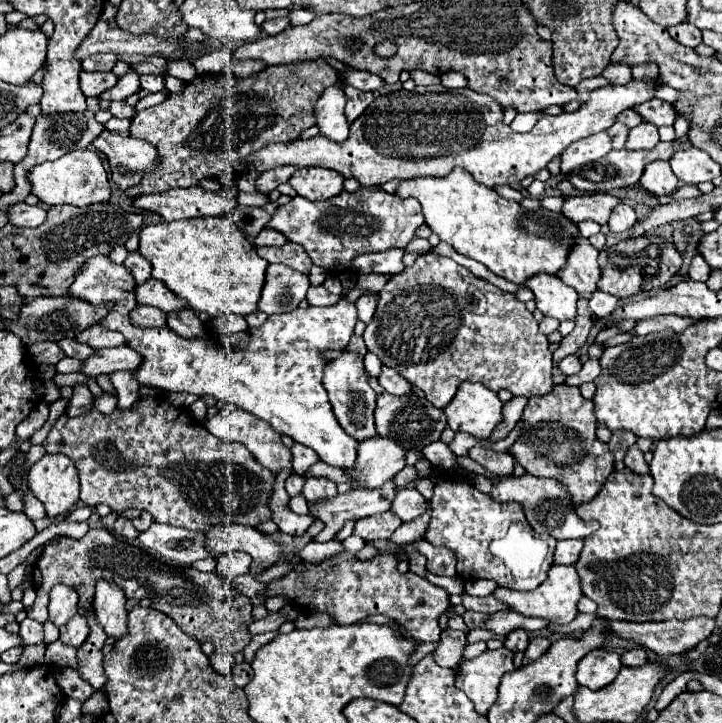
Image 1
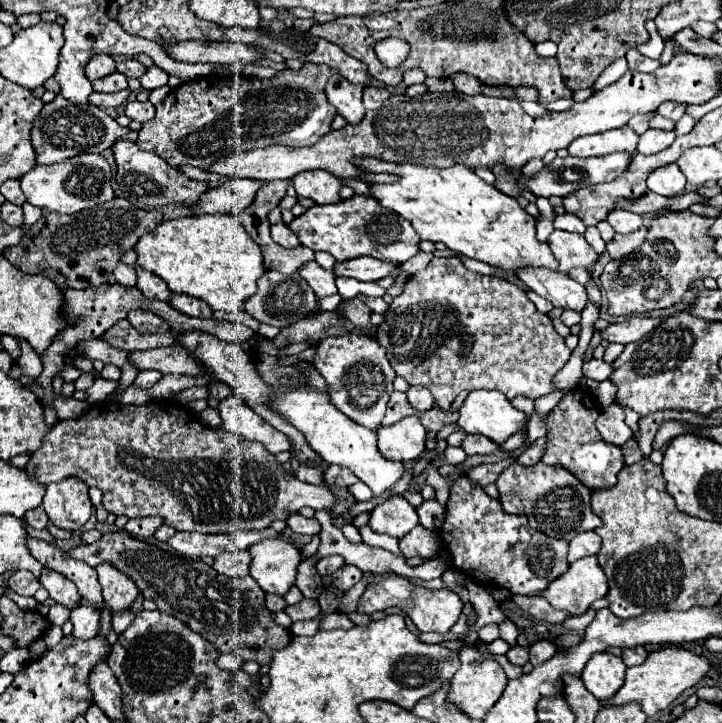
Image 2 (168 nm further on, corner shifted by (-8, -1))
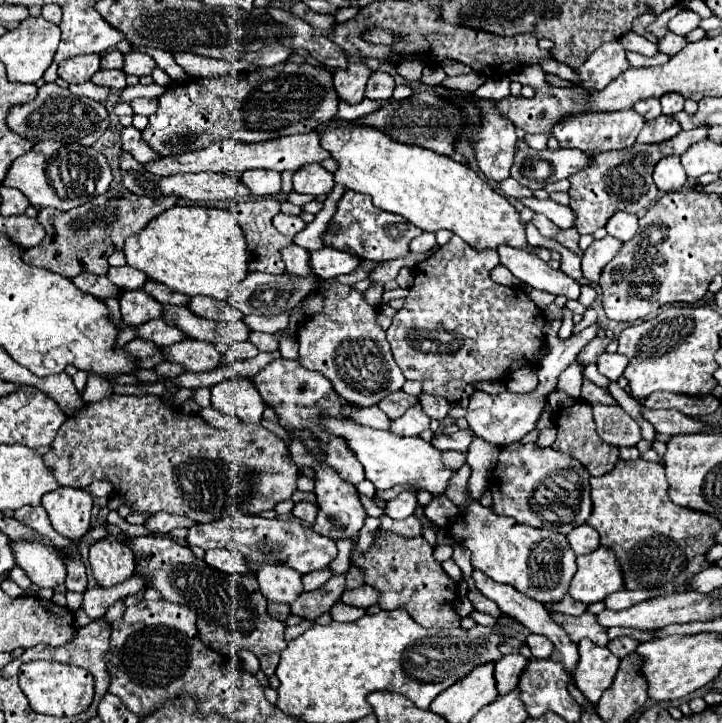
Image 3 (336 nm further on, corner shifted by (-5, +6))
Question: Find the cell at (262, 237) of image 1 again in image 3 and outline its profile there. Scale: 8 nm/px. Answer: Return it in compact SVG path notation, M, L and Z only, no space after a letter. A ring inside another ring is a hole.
M282 212L272 218L272 224L280 234L290 236L290 238L306 228L306 222L300 216L288 216L288 214L282 214Z

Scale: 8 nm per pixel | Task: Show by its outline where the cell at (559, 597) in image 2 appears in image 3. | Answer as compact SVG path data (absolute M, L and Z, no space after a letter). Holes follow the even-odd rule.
M596 548L590 554L576 558L578 570L570 582L568 594L584 604L600 602L606 594L622 590L618 562L608 548Z

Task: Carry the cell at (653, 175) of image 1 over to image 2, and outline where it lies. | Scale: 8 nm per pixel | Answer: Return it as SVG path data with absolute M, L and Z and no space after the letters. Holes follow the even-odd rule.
M677 163L659 167L647 179L649 189L653 193L657 193L657 195L663 195L663 197L675 197L675 195L683 193L685 191L685 183L687 183L685 181L685 175L677 167Z

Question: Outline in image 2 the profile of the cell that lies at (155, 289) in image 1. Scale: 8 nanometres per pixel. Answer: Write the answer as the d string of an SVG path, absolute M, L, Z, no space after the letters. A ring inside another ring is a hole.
M173 295L171 301L169 301L177 311L189 315L189 317L201 317L201 319L209 319L213 315L211 307L201 301L201 299L195 299L195 297L189 297L189 295Z

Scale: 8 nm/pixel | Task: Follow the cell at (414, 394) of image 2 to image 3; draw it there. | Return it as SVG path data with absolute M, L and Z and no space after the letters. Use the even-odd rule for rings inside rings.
M422 392L422 394L418 396L418 402L420 402L422 410L426 412L426 416L436 418L436 420L444 420L446 414L448 414L448 410L450 410L450 404L448 404L446 400L434 396L434 394Z

